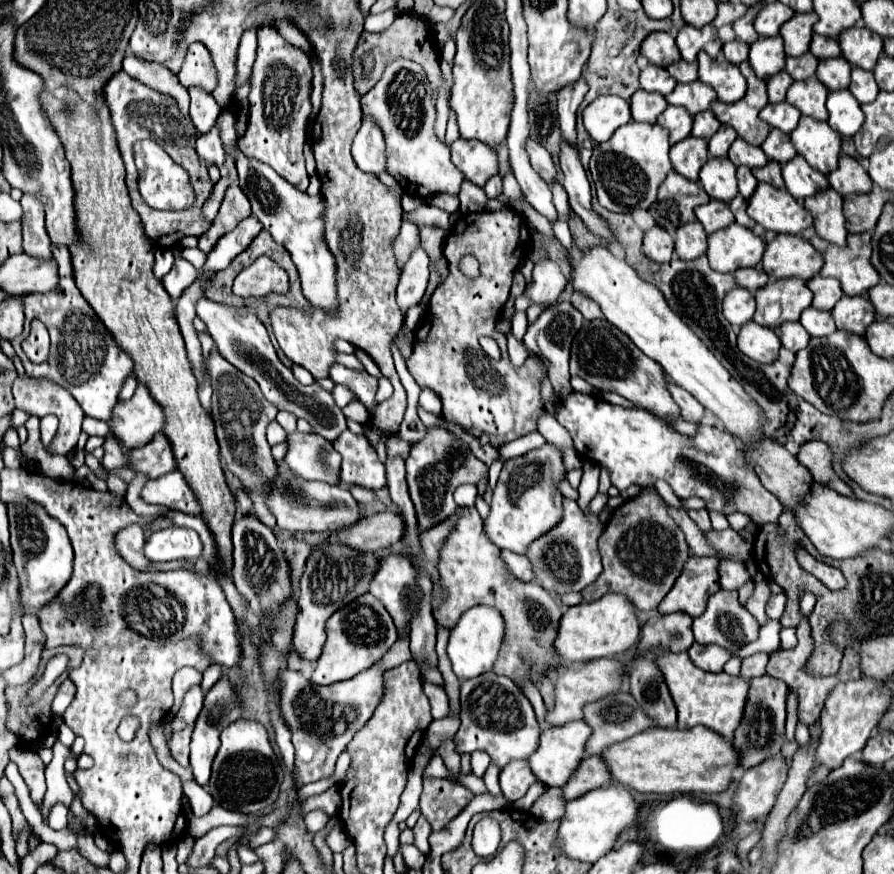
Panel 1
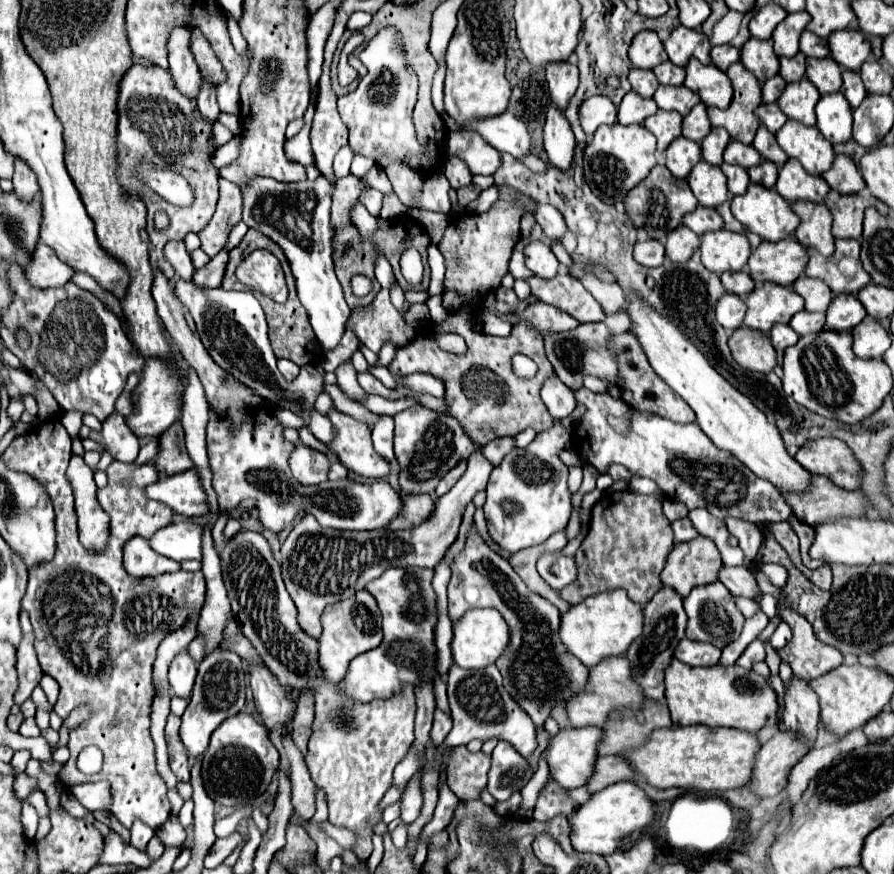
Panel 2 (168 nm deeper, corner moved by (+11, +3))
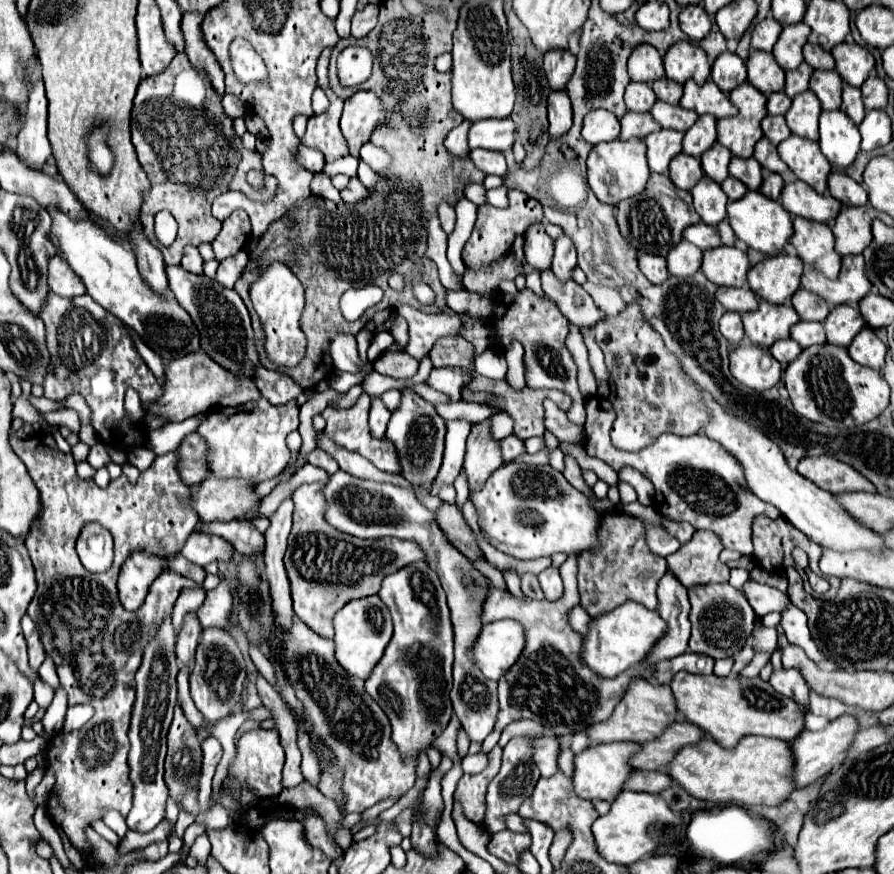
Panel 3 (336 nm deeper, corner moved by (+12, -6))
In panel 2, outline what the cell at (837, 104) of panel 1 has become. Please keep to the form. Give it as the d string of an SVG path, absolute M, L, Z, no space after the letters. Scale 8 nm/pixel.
M841 92L821 96L817 104L817 128L833 144L851 140L853 110Z

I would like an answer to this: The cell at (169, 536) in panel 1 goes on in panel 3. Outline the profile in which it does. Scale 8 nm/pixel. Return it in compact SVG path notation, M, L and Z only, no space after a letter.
M192 531L186 543L180 549L180 555L186 557L194 565L208 565L210 561L230 561L232 559L232 545L216 535Z

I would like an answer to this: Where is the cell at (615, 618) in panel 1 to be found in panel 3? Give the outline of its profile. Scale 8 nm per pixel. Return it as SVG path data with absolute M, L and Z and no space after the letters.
M626 601L600 617L592 617L588 633L582 637L582 661L600 677L616 677L630 665L640 663L648 649L660 639L664 629L666 623L656 611L650 611L634 601Z

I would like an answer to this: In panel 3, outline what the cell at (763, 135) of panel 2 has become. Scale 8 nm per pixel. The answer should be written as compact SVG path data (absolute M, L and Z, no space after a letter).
M762 137L762 139L756 143L754 159L756 159L764 169L768 169L768 171L772 171L772 173L784 173L784 171L788 171L786 163L782 163L782 159L778 157L776 147L774 147L766 137Z

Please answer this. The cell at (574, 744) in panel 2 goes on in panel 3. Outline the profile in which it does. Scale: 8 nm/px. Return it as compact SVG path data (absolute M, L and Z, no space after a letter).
M598 743L586 747L582 753L574 757L574 793L582 799L606 799L616 797L622 791L622 783L628 779L632 767L628 767L628 757L638 751L638 743Z

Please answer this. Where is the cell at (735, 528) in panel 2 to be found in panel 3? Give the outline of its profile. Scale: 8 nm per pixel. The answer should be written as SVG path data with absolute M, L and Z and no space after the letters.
M732 569L732 573L730 573L730 585L732 587L736 587L736 589L740 589L742 587L742 583L746 583L750 579L750 573L746 571L746 569Z

